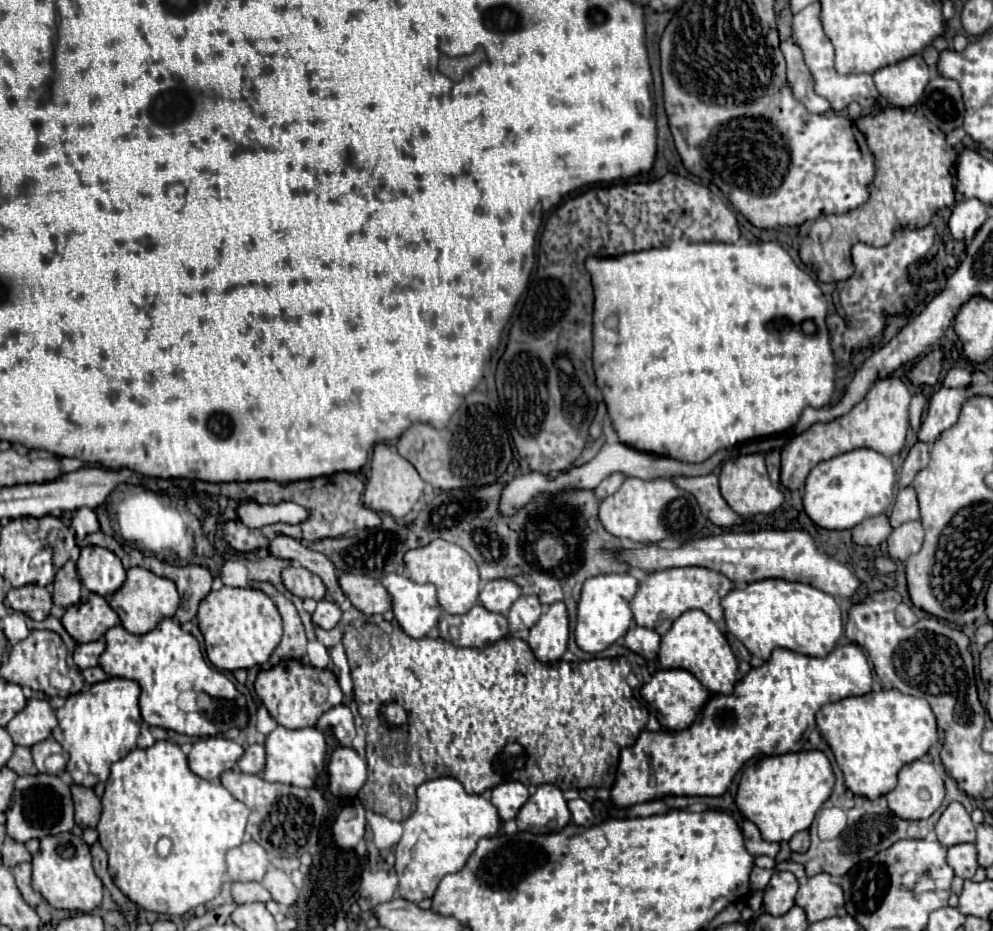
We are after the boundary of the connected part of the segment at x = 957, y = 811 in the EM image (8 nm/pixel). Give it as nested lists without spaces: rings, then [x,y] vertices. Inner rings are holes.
[[[951,802],[935,824],[935,834],[937,840],[947,848],[961,842],[975,842],[975,824],[971,822],[971,816],[963,804]]]

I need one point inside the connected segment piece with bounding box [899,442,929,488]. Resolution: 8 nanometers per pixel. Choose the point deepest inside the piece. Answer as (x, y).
(918, 456)

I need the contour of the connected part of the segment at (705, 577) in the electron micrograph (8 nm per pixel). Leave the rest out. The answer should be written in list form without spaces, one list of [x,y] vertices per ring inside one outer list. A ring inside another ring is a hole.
[[[701,566],[669,568],[669,570],[653,572],[647,580],[639,582],[639,590],[633,596],[633,600],[629,602],[629,606],[633,612],[633,620],[639,626],[655,630],[657,634],[663,636],[683,612],[693,610],[693,608],[703,610],[713,622],[723,620],[721,600],[731,588],[733,588],[733,582],[715,570],[707,570]]]

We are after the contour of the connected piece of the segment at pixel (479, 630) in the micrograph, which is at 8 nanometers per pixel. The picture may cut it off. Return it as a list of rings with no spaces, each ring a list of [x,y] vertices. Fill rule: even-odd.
[[[475,604],[463,616],[441,618],[437,624],[437,630],[443,640],[449,640],[455,646],[483,648],[507,636],[507,618],[503,614],[485,610],[481,604]],[[451,628],[457,628],[455,638],[451,636]]]

